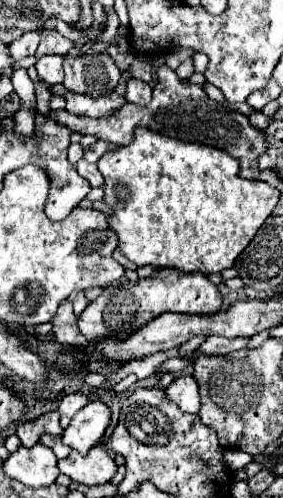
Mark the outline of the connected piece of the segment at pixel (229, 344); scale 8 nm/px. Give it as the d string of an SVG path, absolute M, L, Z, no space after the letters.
M206 338L206 340L200 344L196 356L200 356L200 354L224 356L224 354L230 354L230 352L234 352L234 350L246 348L246 342L248 342L248 338L234 338L234 340L226 340L226 338Z

